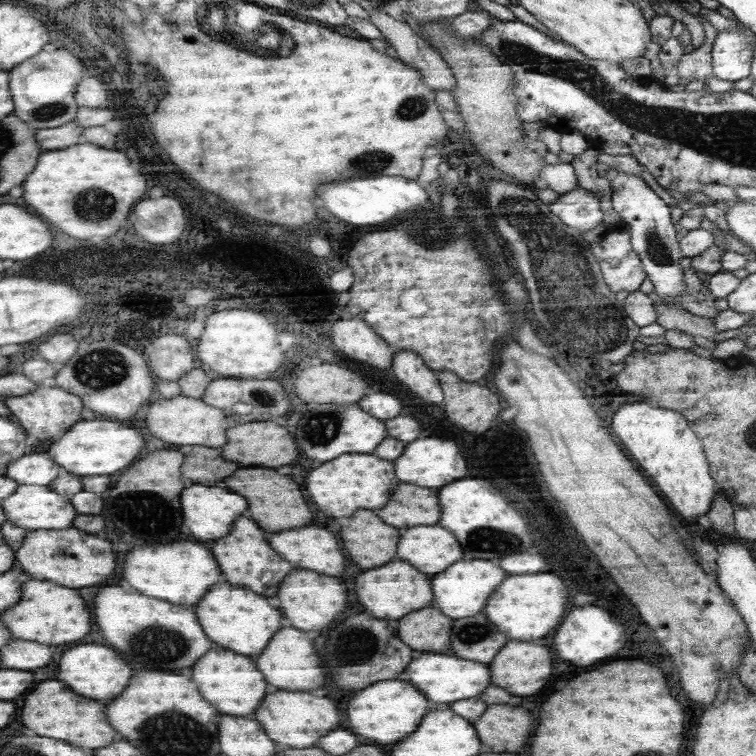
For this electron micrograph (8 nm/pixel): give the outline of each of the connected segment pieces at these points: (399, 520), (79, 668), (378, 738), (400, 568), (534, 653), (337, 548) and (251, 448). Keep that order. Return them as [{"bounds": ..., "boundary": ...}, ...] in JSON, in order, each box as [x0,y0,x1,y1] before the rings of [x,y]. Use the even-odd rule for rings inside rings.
[{"bounds":[380,484,442,528],"boundary":[[[400,484],[392,504],[380,510],[380,516],[396,528],[440,524],[442,508],[437,489],[417,484]]]},{"bounds":[58,644,134,702],"boundary":[[[80,644],[76,648],[70,648],[62,654],[58,664],[58,680],[68,684],[68,688],[76,688],[82,696],[92,696],[94,700],[110,702],[116,696],[120,696],[126,686],[132,680],[134,670],[130,664],[114,650],[102,644]]]},{"bounds":[346,680,428,744],"boundary":[[[384,680],[354,694],[348,702],[346,712],[350,730],[356,730],[356,734],[370,738],[374,744],[394,744],[418,728],[428,712],[428,698],[414,684],[408,684],[404,680]]]},{"bounds":[356,560,434,620],"boundary":[[[394,560],[392,564],[386,564],[382,568],[372,568],[362,572],[356,578],[356,594],[364,610],[382,620],[402,619],[408,612],[432,606],[432,596],[434,596],[430,586],[430,576],[416,570],[412,564],[404,560]]]},{"bounds":[492,640,554,696],"boundary":[[[510,640],[502,647],[500,654],[496,654],[496,660],[492,662],[492,672],[496,672],[496,686],[502,686],[506,692],[514,696],[536,694],[548,684],[552,674],[552,662],[554,662],[554,654],[548,646]]]},{"bounds":[272,526,346,576],"boundary":[[[308,526],[288,532],[272,534],[272,544],[280,556],[288,556],[300,568],[324,572],[326,576],[340,576],[346,572],[346,554],[340,540],[326,528]]]},{"bounds":[224,422,300,468],"boundary":[[[252,422],[252,424],[240,424],[232,426],[232,444],[224,448],[224,456],[228,460],[236,460],[244,466],[268,466],[268,468],[280,468],[286,464],[292,464],[300,456],[300,448],[292,434],[284,426],[272,424],[272,422]]]}]

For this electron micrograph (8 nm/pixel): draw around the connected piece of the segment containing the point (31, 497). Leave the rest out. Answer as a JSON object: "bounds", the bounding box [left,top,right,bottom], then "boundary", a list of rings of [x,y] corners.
{"bounds":[4,486,76,531],"boundary":[[[18,486],[16,494],[4,500],[4,510],[10,522],[32,531],[62,531],[76,518],[72,502],[48,486]]]}

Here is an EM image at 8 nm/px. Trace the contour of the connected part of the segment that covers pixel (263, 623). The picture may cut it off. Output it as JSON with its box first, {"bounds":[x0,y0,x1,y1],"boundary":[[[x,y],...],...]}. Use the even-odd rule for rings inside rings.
{"bounds":[193,582,284,656],"boundary":[[[228,582],[226,584],[216,584],[216,588],[212,588],[212,592],[208,592],[208,596],[203,596],[203,599],[194,604],[193,608],[196,610],[197,616],[198,612],[200,612],[200,620],[204,620],[204,622],[202,622],[202,626],[204,626],[204,628],[208,628],[208,636],[212,636],[212,640],[216,640],[216,644],[220,644],[220,646],[224,646],[224,648],[232,648],[232,652],[240,652],[240,654],[244,654],[244,656],[256,656],[256,654],[260,654],[260,652],[268,646],[268,642],[272,640],[272,636],[282,628],[282,622],[284,622],[282,611],[280,608],[274,608],[274,606],[268,602],[268,598],[264,598],[264,596],[260,596],[260,594],[252,592],[252,590],[232,586],[232,584],[228,584]]]}

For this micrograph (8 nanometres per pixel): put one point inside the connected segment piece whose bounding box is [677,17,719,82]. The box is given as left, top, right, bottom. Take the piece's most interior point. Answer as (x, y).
(696, 65)

